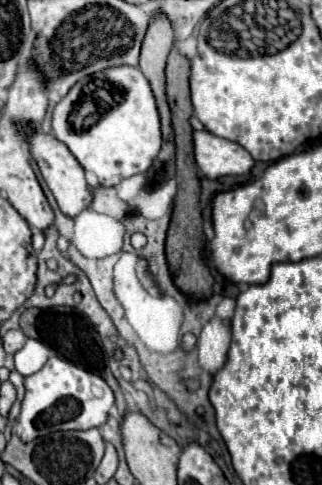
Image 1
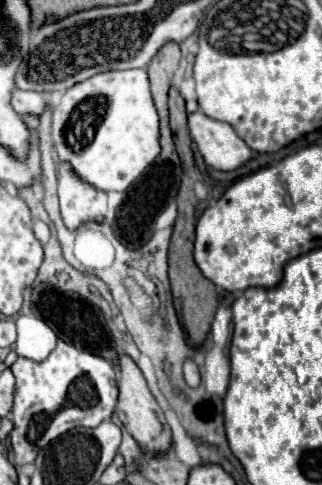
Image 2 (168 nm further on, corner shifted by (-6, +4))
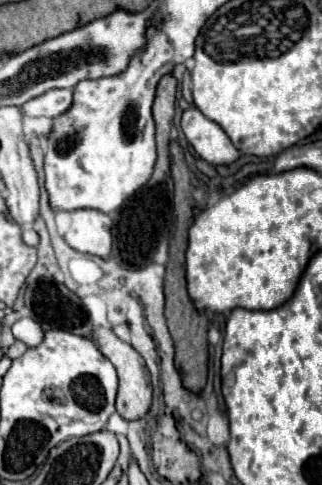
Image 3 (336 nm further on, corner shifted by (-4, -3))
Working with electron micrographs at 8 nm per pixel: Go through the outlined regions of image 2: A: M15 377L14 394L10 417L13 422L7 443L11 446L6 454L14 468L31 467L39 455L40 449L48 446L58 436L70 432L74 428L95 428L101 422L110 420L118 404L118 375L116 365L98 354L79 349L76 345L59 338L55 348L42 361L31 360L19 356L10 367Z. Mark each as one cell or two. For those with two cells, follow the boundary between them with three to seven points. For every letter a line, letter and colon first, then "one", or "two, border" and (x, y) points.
A: one

